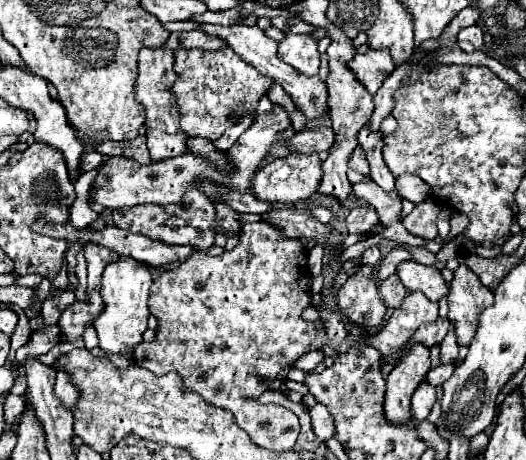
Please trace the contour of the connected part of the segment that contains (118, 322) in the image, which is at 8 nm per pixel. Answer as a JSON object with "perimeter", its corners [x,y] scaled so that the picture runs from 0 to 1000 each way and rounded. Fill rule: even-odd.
{"perimeter":[[[226,554],[222,567],[207,572],[196,589],[196,654],[200,672],[196,680],[181,693],[181,715],[188,728],[188,754],[203,767],[226,767],[226,772],[245,772],[249,759],[268,746],[268,728],[279,715],[279,693],[283,693],[283,641],[287,641],[287,580],[279,572],[268,572],[253,563],[249,554]]]}

